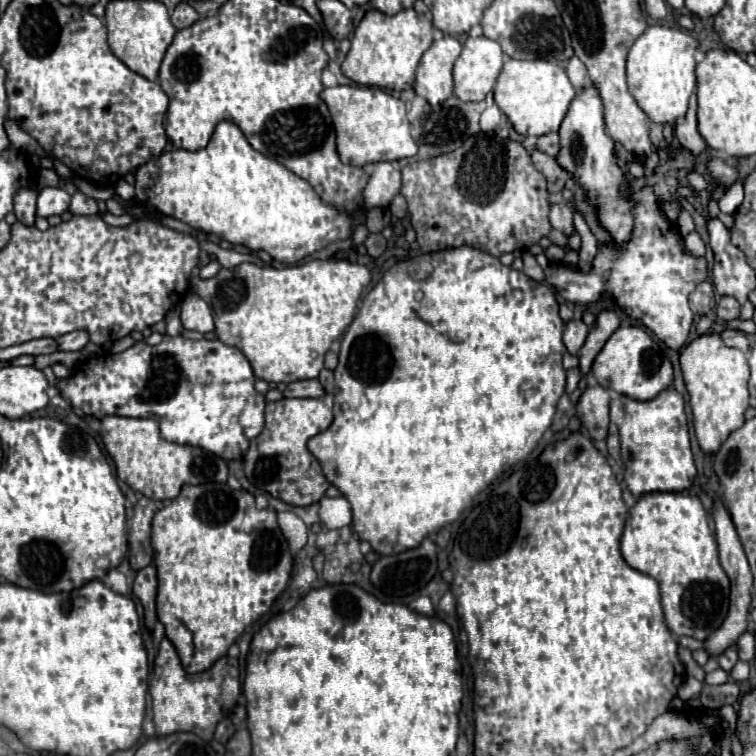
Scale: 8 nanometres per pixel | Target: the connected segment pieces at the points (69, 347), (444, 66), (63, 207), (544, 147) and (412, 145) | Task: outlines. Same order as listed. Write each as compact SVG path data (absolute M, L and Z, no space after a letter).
M76 330L76 332L70 332L70 334L56 338L56 342L58 342L60 352L76 352L88 344L88 334L84 330Z
M454 36L434 42L418 64L418 94L432 106L452 96L452 66L462 52L462 44Z
M44 188L38 194L38 216L52 216L52 214L62 214L70 208L72 196L62 190L62 188Z
M548 132L544 136L538 138L538 144L536 144L538 150L550 154L550 156L556 156L560 152L560 138L558 138L558 132Z
M366 86L324 88L320 96L328 104L328 110L332 114L338 156L344 164L364 166L382 160L394 162L412 158L418 152L418 146L410 136L410 122L406 118L406 106L402 100L386 94L380 88Z

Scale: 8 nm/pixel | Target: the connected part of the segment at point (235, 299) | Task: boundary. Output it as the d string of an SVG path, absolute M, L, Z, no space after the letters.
M310 260L288 268L262 268L252 262L242 262L236 268L222 268L214 278L202 280L192 276L192 288L208 302L214 312L216 336L228 346L242 350L250 360L256 378L290 384L304 378L318 378L324 368L324 356L332 344L346 332L356 314L356 304L362 288L370 282L370 270L348 260Z

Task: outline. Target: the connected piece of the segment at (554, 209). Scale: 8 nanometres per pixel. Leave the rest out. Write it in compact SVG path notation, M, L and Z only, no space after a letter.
M560 202L560 204L552 204L550 206L550 222L556 230L564 232L564 234L570 234L574 230L574 224L572 224L572 210Z

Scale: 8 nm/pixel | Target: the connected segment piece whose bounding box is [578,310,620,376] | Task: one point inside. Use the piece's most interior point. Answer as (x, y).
(607, 323)

